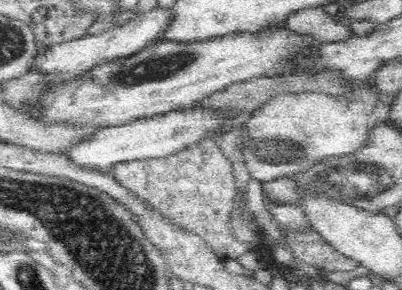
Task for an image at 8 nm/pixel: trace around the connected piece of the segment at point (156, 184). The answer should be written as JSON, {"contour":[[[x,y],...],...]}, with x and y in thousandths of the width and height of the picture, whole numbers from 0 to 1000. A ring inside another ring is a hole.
{"contour":[[[510,476],[495,497],[420,538],[296,559],[281,572],[276,597],[301,641],[346,679],[373,724],[403,738],[435,783],[500,817],[555,907],[565,897],[592,900],[595,883],[629,869],[654,883],[664,921],[687,910],[679,890],[682,834],[662,817],[649,779],[629,786],[644,817],[639,841],[597,834],[577,807],[570,759],[575,731],[585,724],[590,628],[577,566],[550,524],[542,486],[530,476]]]}

